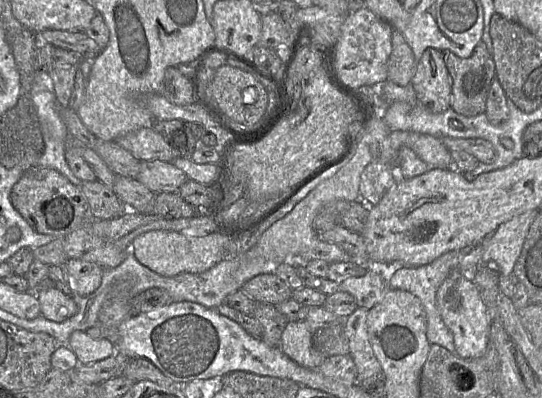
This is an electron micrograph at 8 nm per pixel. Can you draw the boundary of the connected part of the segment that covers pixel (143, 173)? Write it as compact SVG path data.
M161 160L140 161L135 179L155 194L176 193L189 180L182 170Z

